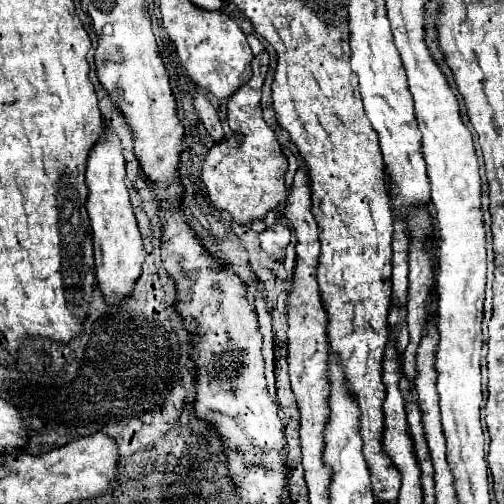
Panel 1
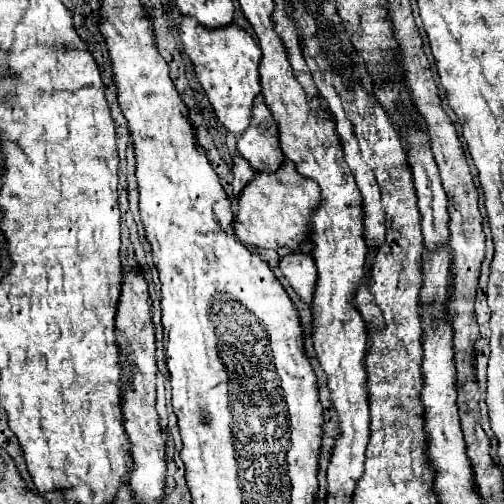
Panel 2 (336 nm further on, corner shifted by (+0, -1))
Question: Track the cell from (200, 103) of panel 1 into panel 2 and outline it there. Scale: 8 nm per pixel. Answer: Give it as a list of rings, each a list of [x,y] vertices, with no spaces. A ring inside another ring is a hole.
[[[238,154],[238,156],[234,156],[234,168],[232,168],[232,172],[234,172],[234,182],[232,182],[232,186],[234,186],[234,198],[238,198],[238,194],[244,190],[244,186],[254,178],[254,170]]]

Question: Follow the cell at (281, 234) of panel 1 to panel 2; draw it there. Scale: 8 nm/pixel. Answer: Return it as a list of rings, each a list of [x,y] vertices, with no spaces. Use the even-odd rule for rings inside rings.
[[[300,252],[288,254],[288,256],[280,258],[280,270],[284,272],[290,286],[296,290],[300,300],[304,304],[312,306],[314,286],[316,286],[316,280],[318,280],[316,264],[312,262],[312,258],[306,256],[306,254],[300,254]]]

